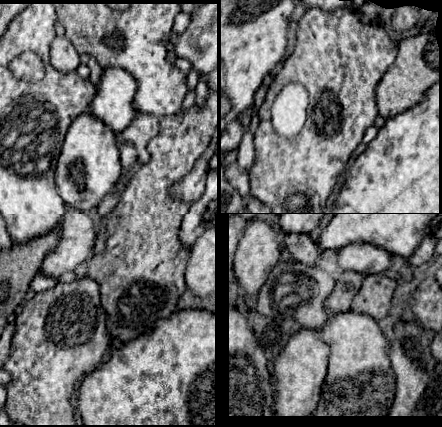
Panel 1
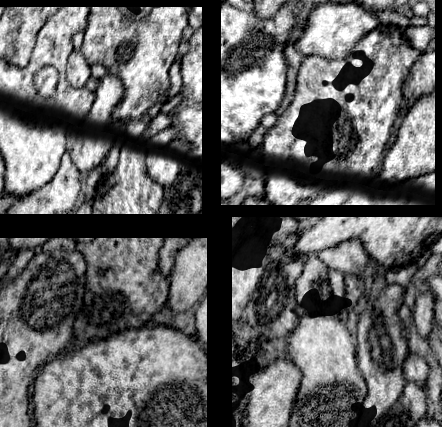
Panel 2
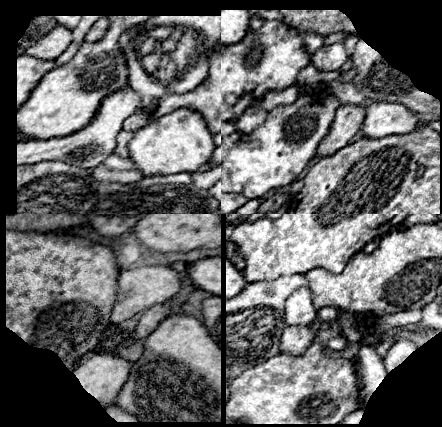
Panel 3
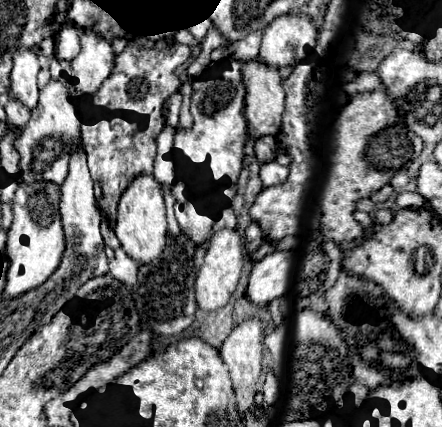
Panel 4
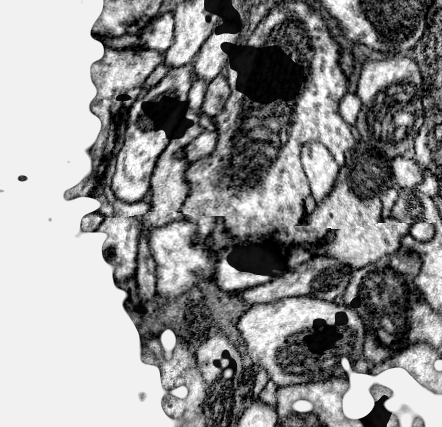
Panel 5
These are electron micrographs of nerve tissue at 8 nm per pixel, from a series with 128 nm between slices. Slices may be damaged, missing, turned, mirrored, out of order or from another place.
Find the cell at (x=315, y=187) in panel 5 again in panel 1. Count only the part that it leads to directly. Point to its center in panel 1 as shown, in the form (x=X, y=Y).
(x=365, y=259)

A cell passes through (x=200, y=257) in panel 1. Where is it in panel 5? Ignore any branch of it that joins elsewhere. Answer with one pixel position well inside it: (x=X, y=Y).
(x=184, y=261)

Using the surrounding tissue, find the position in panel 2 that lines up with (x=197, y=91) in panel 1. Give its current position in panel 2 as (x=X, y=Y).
(x=186, y=112)

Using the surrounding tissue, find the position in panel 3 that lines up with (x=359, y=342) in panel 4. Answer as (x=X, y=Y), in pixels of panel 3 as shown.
(x=230, y=406)

